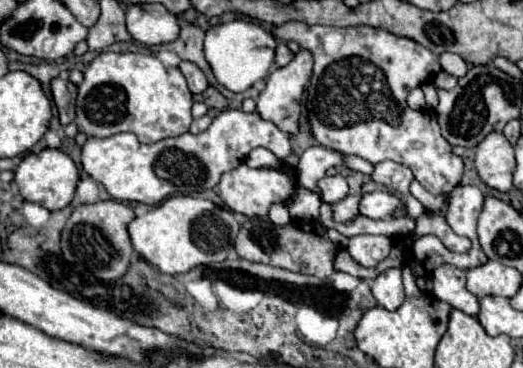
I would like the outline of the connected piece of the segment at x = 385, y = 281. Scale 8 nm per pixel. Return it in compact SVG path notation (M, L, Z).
M387 269L387 271L383 271L373 283L373 297L387 311L399 309L403 299L405 299L401 269Z

